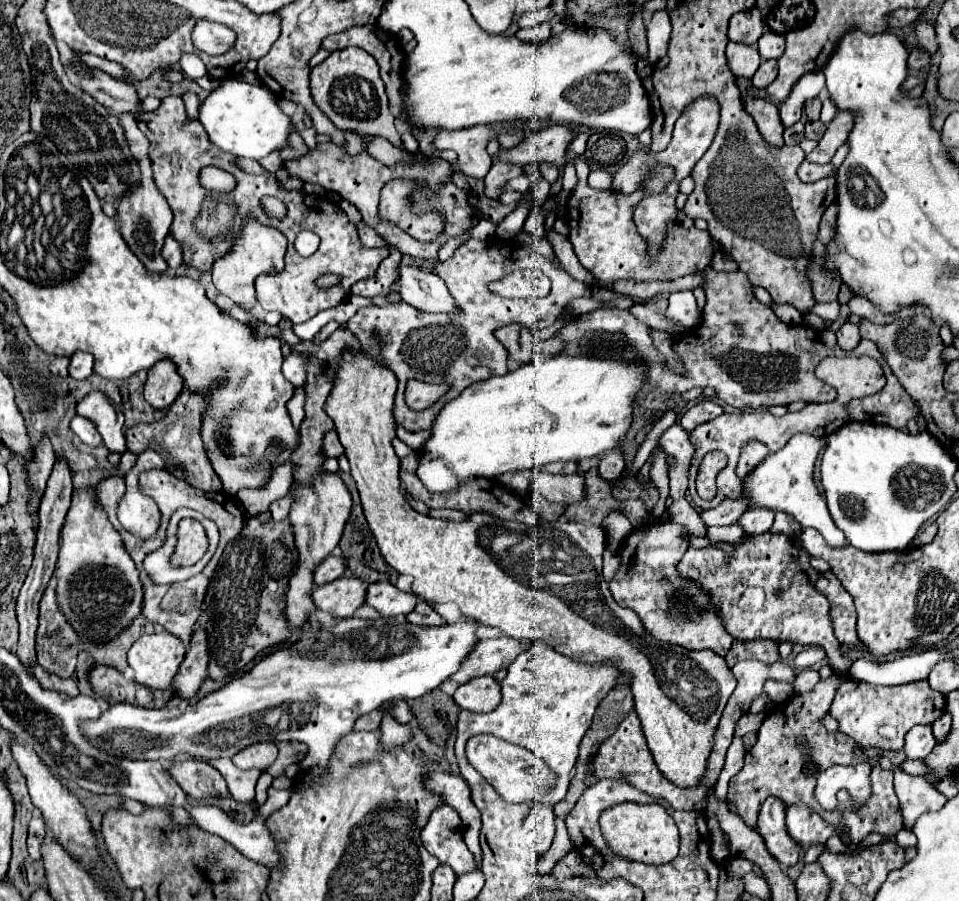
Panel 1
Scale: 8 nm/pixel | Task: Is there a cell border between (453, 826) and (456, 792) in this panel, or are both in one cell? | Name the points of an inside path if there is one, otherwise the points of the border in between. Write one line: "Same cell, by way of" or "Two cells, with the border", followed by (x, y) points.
Two cells, with the border (444, 804), (454, 807), (459, 812), (466, 827), (464, 840), (473, 852), (473, 855), (475, 855), (475, 859), (479, 862)

